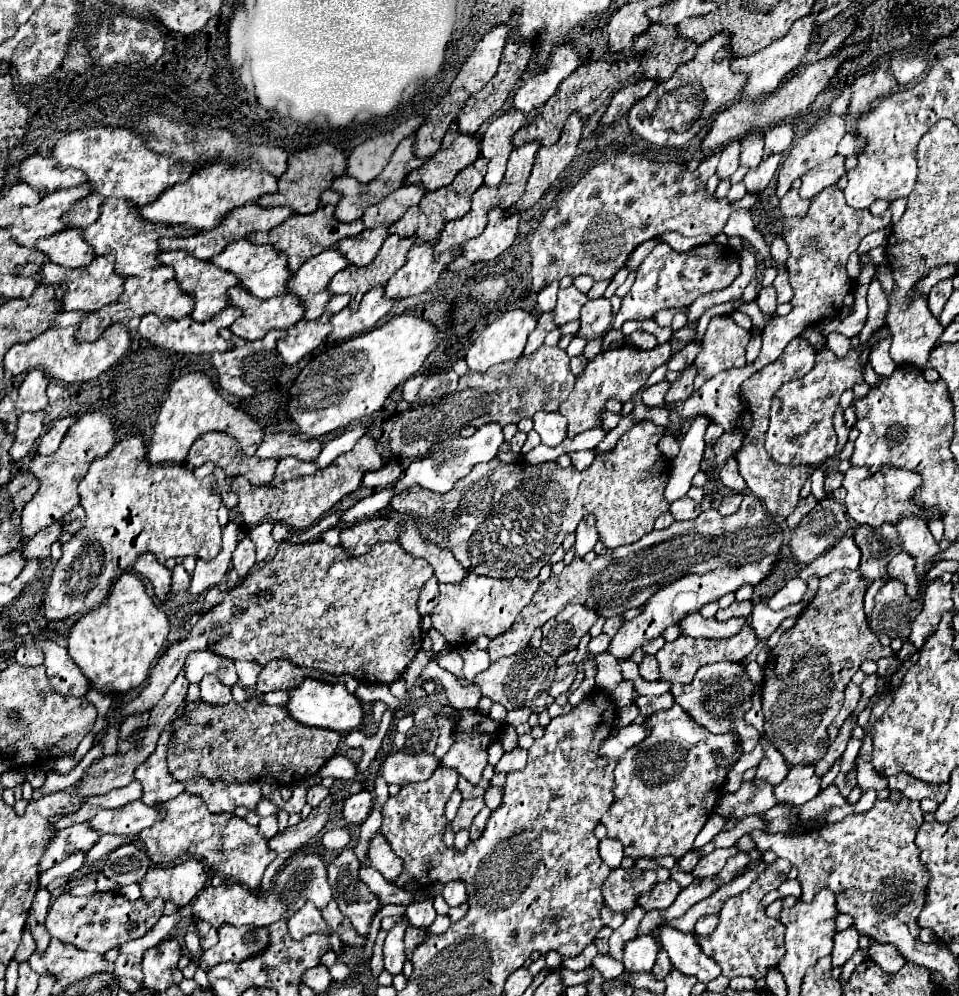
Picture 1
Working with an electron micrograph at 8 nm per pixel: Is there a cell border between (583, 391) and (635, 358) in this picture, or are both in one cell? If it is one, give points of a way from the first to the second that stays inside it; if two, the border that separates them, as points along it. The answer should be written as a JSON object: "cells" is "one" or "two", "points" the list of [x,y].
{"cells":"one","points":[[582,390],[611,373]]}

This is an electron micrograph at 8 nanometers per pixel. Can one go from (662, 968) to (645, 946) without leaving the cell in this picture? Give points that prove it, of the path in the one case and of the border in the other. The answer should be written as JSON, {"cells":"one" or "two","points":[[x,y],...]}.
{"cells":"two","points":[[652,934],[652,937],[657,941],[659,947],[658,956],[655,965],[653,966],[652,973]]}

